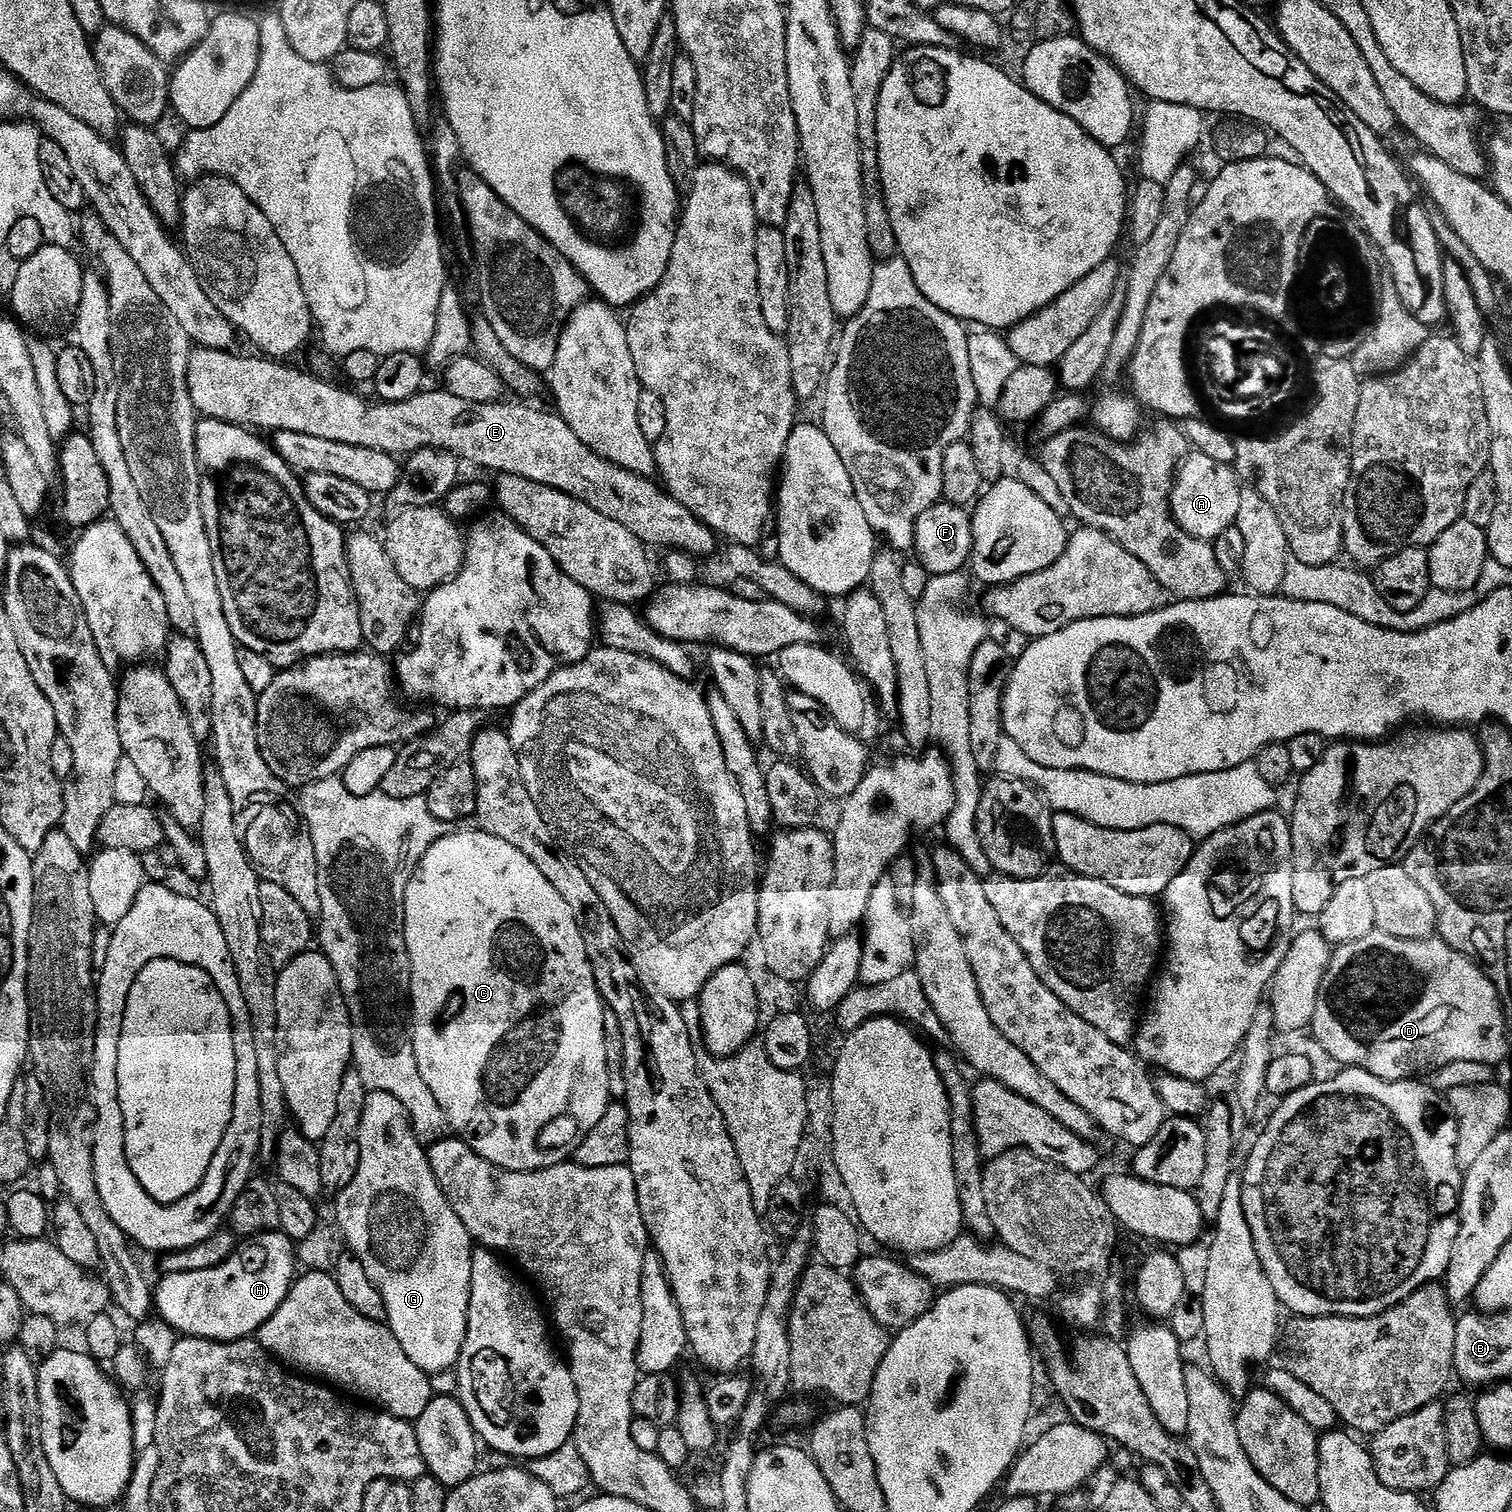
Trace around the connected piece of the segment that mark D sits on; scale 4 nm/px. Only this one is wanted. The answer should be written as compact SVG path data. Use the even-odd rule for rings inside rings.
M1373 932L1371 936L1358 942L1339 945L1333 951L1325 978L1318 990L1318 1006L1314 1006L1314 1018L1310 1032L1316 1035L1320 1048L1332 1060L1337 1060L1340 1066L1361 1068L1378 1078L1389 1082L1408 1082L1413 1078L1424 1078L1437 1072L1442 1066L1450 1066L1450 1062L1482 1062L1499 1066L1508 1056L1508 1020L1504 1017L1505 1001L1494 990L1494 982L1486 978L1483 967L1469 956L1463 956L1439 938L1430 940L1403 940L1388 936L1384 932Z

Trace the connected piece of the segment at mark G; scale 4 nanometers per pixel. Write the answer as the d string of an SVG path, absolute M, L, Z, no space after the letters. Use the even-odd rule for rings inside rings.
M381 1092L368 1093L366 1106L362 1106L362 1118L356 1135L356 1147L360 1150L360 1161L358 1162L358 1170L354 1174L354 1182L350 1182L350 1186L346 1186L335 1197L336 1220L340 1223L341 1232L339 1235L341 1237L344 1235L348 1239L347 1251L356 1256L358 1262L362 1262L362 1270L366 1270L366 1274L370 1277L370 1282L374 1282L378 1294L382 1294L382 1302L386 1306L386 1314L388 1315L386 1321L388 1329L392 1331L394 1338L398 1338L398 1346L402 1346L406 1358L410 1362L414 1362L414 1366L418 1366L429 1374L453 1371L460 1363L462 1346L466 1342L470 1286L472 1285L472 1250L474 1247L472 1235L466 1230L466 1226L462 1226L462 1218L458 1218L458 1214L454 1214L454 1206L450 1206L446 1194L442 1194L442 1190L434 1178L434 1172L430 1170L425 1145L412 1129L412 1120L408 1117L408 1111L404 1109L402 1102L398 1102L398 1098Z

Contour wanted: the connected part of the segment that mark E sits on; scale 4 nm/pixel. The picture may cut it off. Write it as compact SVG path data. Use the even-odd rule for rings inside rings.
M197 347L188 355L188 393L190 394L190 402L196 407L197 413L201 417L209 420L221 420L227 424L239 424L249 430L261 430L265 428L269 434L277 432L289 432L290 434L308 434L310 438L326 438L329 442L346 442L346 446L362 446L370 450L382 450L386 454L397 458L407 457L409 454L426 450L427 448L438 448L441 452L448 453L449 456L456 457L457 460L465 465L473 464L476 468L485 468L491 474L503 474L505 476L517 476L518 478L529 480L534 484L541 484L547 488L558 490L562 494L566 494L570 498L574 498L578 502L584 502L586 506L590 506L590 510L596 510L598 514L602 514L602 518L610 518L610 522L618 522L621 526L626 526L626 530L630 530L630 534L634 534L646 546L651 546L653 549L664 548L663 550L675 550L683 552L693 558L701 558L700 556L708 556L716 548L718 537L711 528L705 526L702 521L697 518L690 510L686 510L686 506L682 506L672 496L668 495L663 487L652 485L653 481L641 476L635 476L632 472L627 472L610 464L602 459L602 457L591 452L588 447L576 434L574 430L570 430L570 426L566 426L566 422L559 414L553 414L551 411L539 412L536 408L527 408L527 403L512 402L516 404L504 404L505 402L495 402L493 404L475 404L474 402L466 402L465 399L456 398L453 394L445 390L439 392L428 392L421 390L416 396L408 401L394 402L387 404L383 402L375 402L376 404L367 404L360 396L355 396L347 387L339 388L336 384L327 384L324 380L319 380L316 376L311 376L308 372L299 372L296 368L288 367L285 363L277 362L271 358L261 358L256 356L234 356L231 351L212 351L209 348Z

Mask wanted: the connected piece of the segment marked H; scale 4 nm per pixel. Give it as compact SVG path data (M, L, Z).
M281 1231L268 1232L241 1243L236 1253L222 1266L210 1270L194 1270L186 1274L165 1275L164 1281L154 1288L154 1308L181 1337L193 1336L199 1340L246 1340L259 1333L261 1326L282 1306L294 1281L297 1279L298 1261L294 1255L293 1241Z

